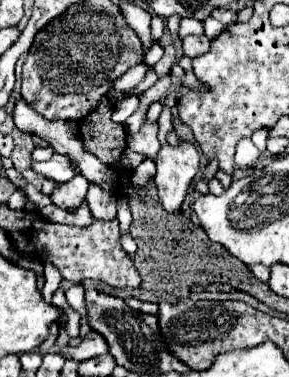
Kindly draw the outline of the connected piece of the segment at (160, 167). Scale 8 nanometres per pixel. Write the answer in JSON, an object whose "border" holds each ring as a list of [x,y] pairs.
{"border":[[[181,142],[177,148],[167,144],[157,154],[155,164],[159,200],[167,212],[179,214],[187,190],[199,172],[199,150],[191,142]]]}

